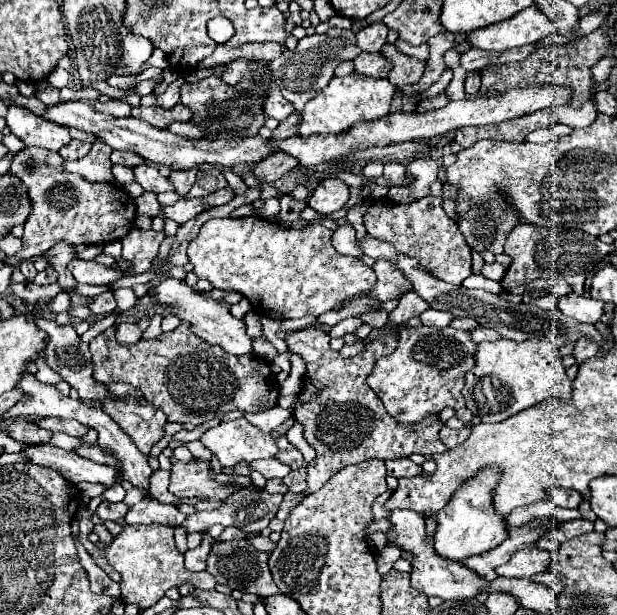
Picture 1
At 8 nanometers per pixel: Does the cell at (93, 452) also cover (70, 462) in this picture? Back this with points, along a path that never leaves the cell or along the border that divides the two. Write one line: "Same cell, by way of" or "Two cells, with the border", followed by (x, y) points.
Two cells, with the border (74, 450), (77, 455), (99, 463), (99, 465), (109, 465), (109, 467), (116, 469), (118, 473)

